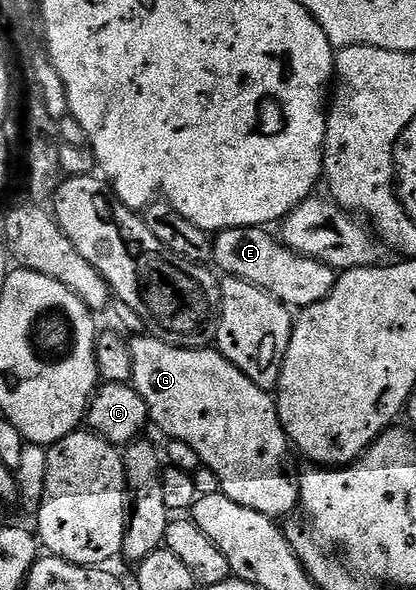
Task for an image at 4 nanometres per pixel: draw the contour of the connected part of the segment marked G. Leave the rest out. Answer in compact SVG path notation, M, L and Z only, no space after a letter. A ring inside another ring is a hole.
M144 334L144 336L139 336L136 340L132 339L130 341L131 353L133 354L133 374L131 375L131 384L136 388L136 390L141 394L141 398L145 398L147 403L147 415L149 417L150 423L152 425L156 424L161 431L164 432L164 437L180 440L181 442L189 442L189 446L193 446L193 450L197 450L197 458L199 459L200 465L204 468L208 468L213 471L217 476L217 480L220 482L219 491L223 493L224 496L233 498L233 502L237 502L237 506L245 506L249 510L257 510L257 514L265 514L266 516L272 518L280 518L279 516L287 516L292 511L293 513L298 509L299 506L299 482L296 473L293 471L291 473L291 452L293 453L293 445L290 440L287 439L285 430L281 426L281 418L279 417L279 405L277 403L276 397L272 395L268 389L257 386L248 378L245 374L241 374L241 370L237 370L237 366L233 366L231 363L224 358L224 356L217 350L212 350L210 347L205 348L176 348L174 344L167 344L163 340L159 339L157 336L152 336L150 334Z

